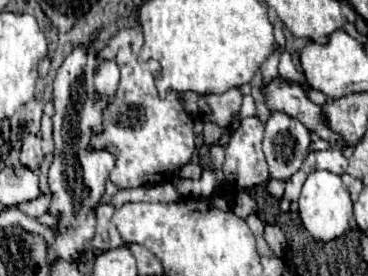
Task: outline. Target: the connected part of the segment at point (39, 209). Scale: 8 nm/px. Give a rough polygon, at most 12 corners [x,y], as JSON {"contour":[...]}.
{"contour":[[50,194],[18,204],[24,214],[38,218],[46,214]]}

